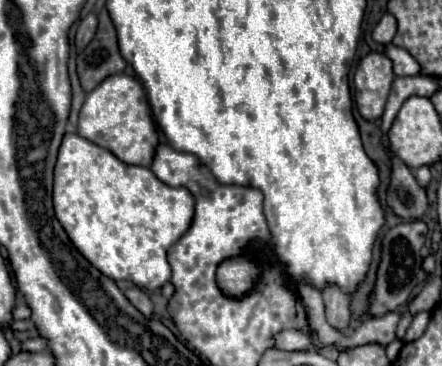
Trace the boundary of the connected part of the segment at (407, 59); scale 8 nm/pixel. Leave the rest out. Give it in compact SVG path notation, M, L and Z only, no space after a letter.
M386 44L384 54L394 62L394 74L396 76L416 76L420 72L418 62L406 50L402 50L394 44Z

